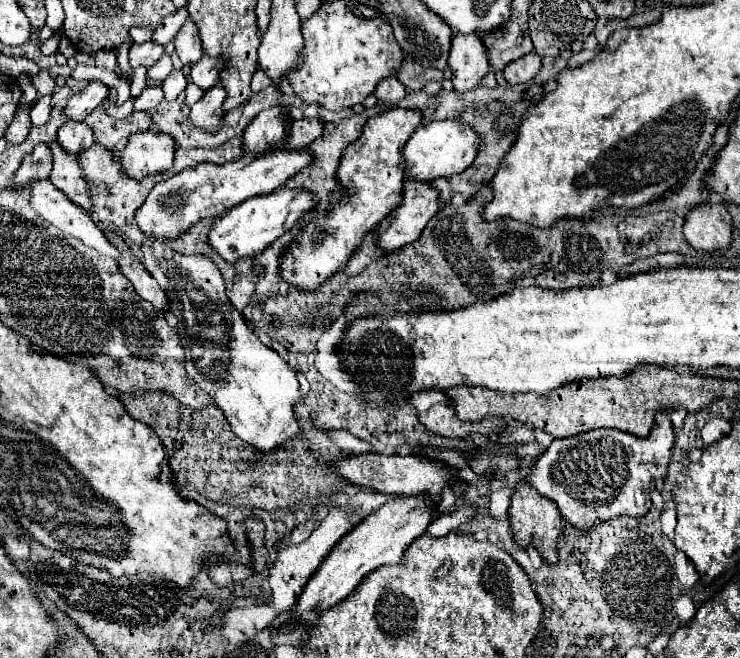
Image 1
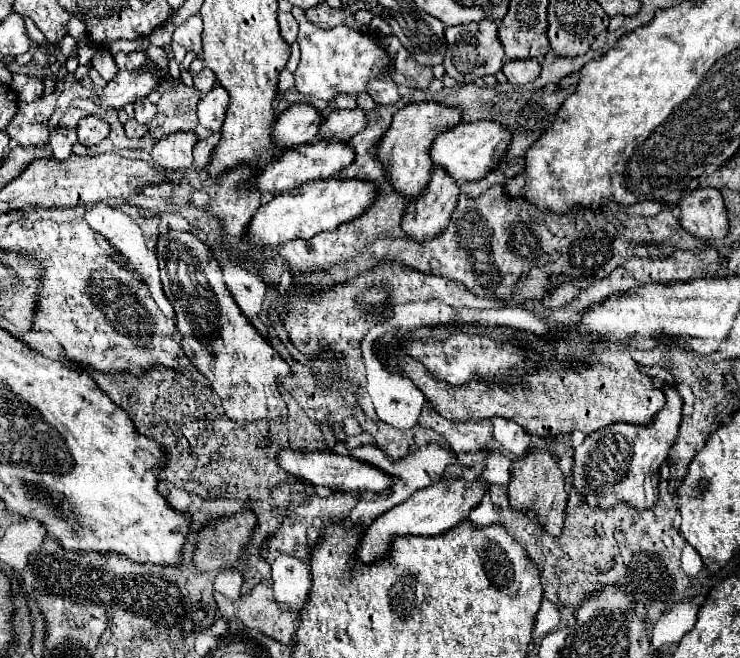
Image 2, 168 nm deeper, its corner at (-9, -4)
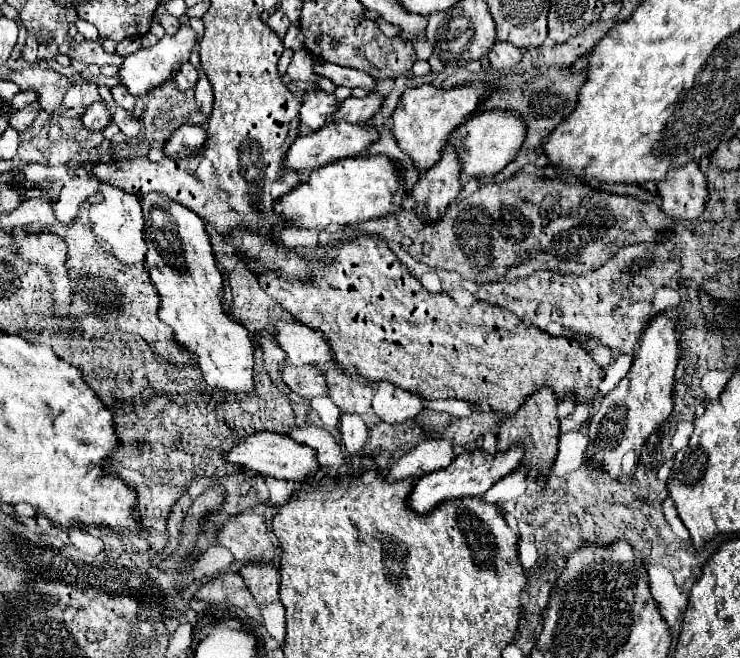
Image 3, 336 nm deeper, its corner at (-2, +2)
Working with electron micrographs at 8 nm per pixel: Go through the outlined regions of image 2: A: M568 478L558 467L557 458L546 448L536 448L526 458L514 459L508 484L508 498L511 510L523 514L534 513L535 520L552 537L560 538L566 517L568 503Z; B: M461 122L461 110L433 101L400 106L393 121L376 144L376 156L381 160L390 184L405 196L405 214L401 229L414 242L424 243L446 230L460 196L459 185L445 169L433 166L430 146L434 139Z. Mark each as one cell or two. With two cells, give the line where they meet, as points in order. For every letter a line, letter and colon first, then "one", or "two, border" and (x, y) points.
A: one
B: two, border (433, 166), (430, 170), (429, 180), (424, 188), (406, 201)

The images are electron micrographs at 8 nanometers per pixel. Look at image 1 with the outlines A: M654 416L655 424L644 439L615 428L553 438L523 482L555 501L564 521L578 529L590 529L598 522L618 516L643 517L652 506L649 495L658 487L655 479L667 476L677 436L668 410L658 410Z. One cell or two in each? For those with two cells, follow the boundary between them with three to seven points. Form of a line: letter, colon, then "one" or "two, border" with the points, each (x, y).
A: one

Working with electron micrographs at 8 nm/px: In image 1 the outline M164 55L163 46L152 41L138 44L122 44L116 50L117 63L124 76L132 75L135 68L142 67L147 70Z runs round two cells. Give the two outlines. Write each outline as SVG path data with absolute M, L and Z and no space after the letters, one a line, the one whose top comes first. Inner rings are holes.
M152 41L138 44L132 43L128 52L128 63L132 69L142 67L147 70L164 55L163 46L156 45Z
M122 44L116 50L117 63L124 76L132 75L134 72L134 69L132 69L131 65L128 63L128 52L130 48L131 44Z

